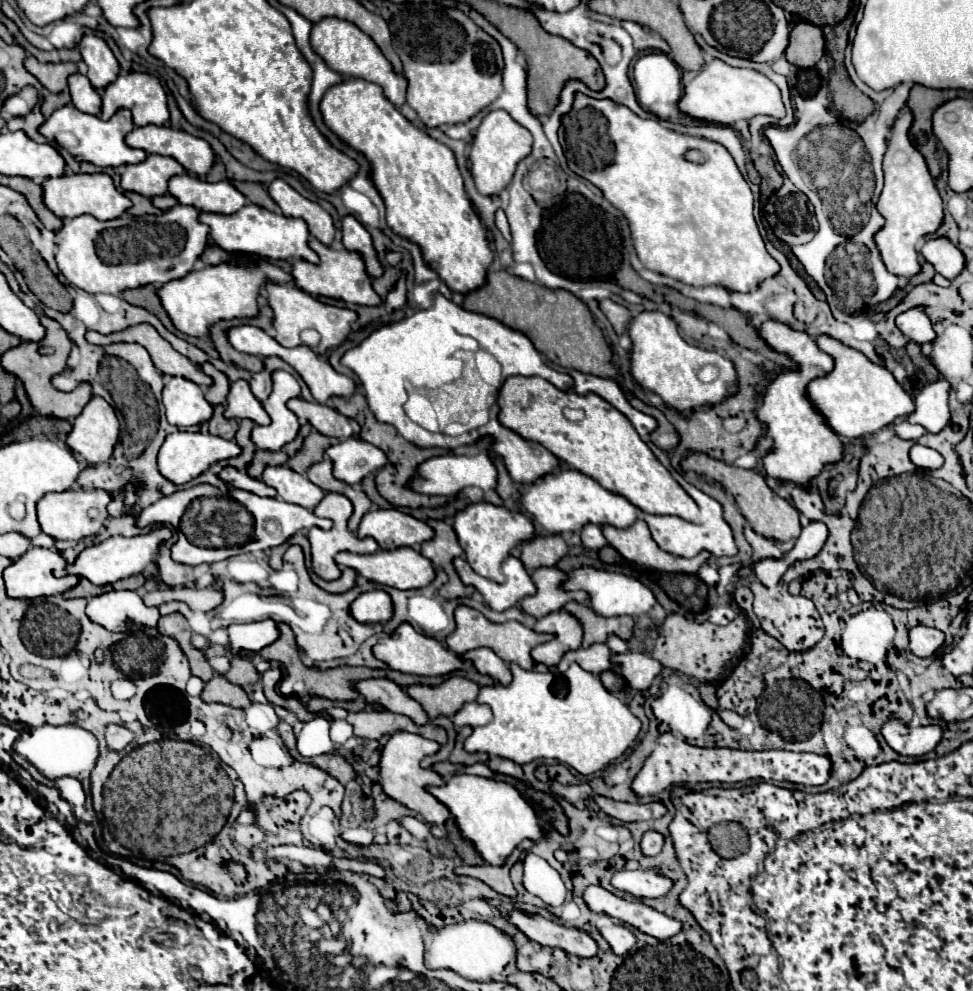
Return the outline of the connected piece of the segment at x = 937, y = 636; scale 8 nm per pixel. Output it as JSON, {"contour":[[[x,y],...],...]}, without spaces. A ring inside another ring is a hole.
{"contour":[[[916,626],[910,630],[908,650],[918,658],[930,658],[944,644],[944,634],[936,628]]]}

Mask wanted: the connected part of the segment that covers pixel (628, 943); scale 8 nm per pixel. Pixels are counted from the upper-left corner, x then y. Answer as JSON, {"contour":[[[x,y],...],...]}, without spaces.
{"contour":[[[600,916],[596,920],[596,928],[600,930],[600,934],[604,936],[604,940],[610,944],[610,950],[616,956],[624,956],[628,954],[628,950],[636,944],[634,934],[626,928],[626,926],[618,926],[614,924],[614,920],[610,916]]]}

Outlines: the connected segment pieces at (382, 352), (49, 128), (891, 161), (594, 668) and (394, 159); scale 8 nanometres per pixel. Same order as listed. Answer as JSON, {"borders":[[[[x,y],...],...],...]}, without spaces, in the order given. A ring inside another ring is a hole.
{"borders":[[[[436,294],[434,304],[428,310],[420,310],[402,322],[374,330],[358,346],[350,348],[340,362],[360,378],[360,384],[366,392],[366,402],[374,416],[380,422],[390,422],[408,442],[416,444],[418,448],[454,450],[458,446],[476,444],[488,436],[492,440],[490,450],[502,458],[512,480],[522,484],[530,484],[532,480],[550,474],[558,464],[556,456],[544,446],[528,442],[516,432],[504,428],[496,420],[496,410],[492,410],[488,422],[490,410],[485,408],[492,404],[488,401],[494,402],[504,378],[508,376],[542,376],[560,390],[570,390],[574,380],[572,376],[546,366],[528,336],[490,316],[464,310],[442,294]]],[[[72,104],[58,108],[40,128],[38,132],[54,142],[56,146],[68,150],[76,160],[80,162],[90,162],[94,166],[106,168],[106,166],[122,166],[122,164],[138,164],[142,162],[148,154],[144,150],[134,150],[130,146],[124,144],[124,136],[134,128],[132,124],[132,116],[128,110],[118,110],[110,120],[100,120],[98,116],[92,114],[84,114],[80,110],[76,110]]],[[[900,116],[892,126],[888,152],[884,156],[884,190],[876,204],[886,224],[874,236],[888,272],[904,278],[912,278],[920,272],[916,242],[926,234],[934,234],[944,220],[942,198],[936,190],[934,178],[928,172],[924,156],[908,138],[910,126],[912,126],[912,116]]],[[[592,644],[592,648],[578,648],[576,652],[566,652],[564,658],[558,664],[558,670],[566,672],[568,666],[572,662],[576,662],[576,664],[580,664],[584,670],[588,670],[592,674],[602,674],[602,672],[612,668],[610,656],[612,656],[612,652],[610,652],[610,648],[606,644]]],[[[350,78],[328,88],[320,102],[320,112],[322,112],[324,124],[350,148],[362,152],[366,160],[370,162],[372,166],[370,178],[386,204],[388,228],[394,234],[418,244],[422,250],[424,264],[438,262],[436,266],[438,276],[446,282],[450,290],[466,294],[470,290],[480,288],[484,284],[486,270],[492,264],[494,252],[486,238],[484,226],[464,190],[464,182],[458,172],[454,152],[446,148],[444,144],[440,144],[438,140],[430,138],[426,132],[412,126],[382,94],[382,88],[378,84],[372,84],[362,78],[356,78],[356,80]]]]}

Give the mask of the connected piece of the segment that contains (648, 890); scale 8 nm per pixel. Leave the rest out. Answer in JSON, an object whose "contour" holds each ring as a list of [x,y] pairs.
{"contour":[[[624,870],[612,876],[612,886],[636,898],[660,898],[672,888],[672,880],[652,870]]]}

